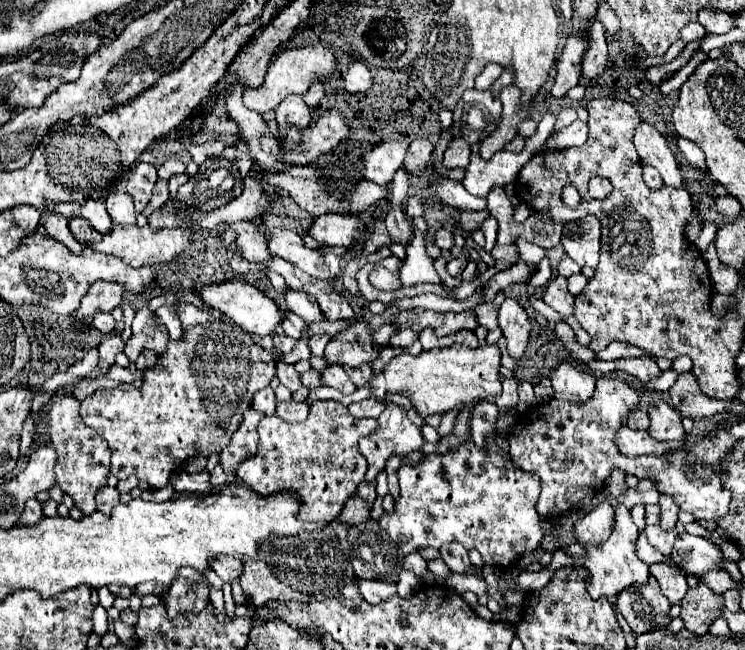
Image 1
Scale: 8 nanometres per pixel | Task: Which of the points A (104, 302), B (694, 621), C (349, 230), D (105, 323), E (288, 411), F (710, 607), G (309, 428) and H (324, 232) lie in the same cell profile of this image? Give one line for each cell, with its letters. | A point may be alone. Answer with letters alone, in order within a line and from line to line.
A
B F
C H
D
E
G

